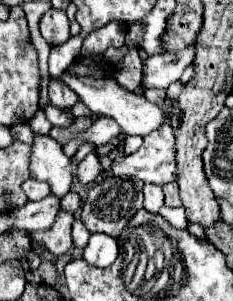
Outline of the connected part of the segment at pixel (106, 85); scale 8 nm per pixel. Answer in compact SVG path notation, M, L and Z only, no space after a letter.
M62 72L58 78L50 78L50 80L64 82L70 90L74 90L78 94L78 98L90 108L90 112L94 112L98 116L114 118L124 134L146 136L146 134L150 134L154 128L158 128L164 122L164 112L162 112L160 106L148 102L144 96L128 92L112 76L108 76L106 80L94 80L94 76L66 76Z

